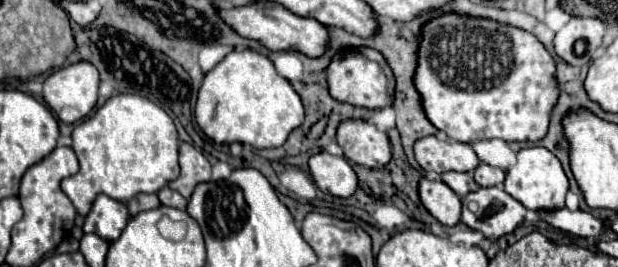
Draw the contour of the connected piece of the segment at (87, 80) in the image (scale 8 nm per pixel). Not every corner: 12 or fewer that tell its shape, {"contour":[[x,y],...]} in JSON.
{"contour":[[79,61],[53,71],[43,99],[63,123],[97,105],[99,75]]}

